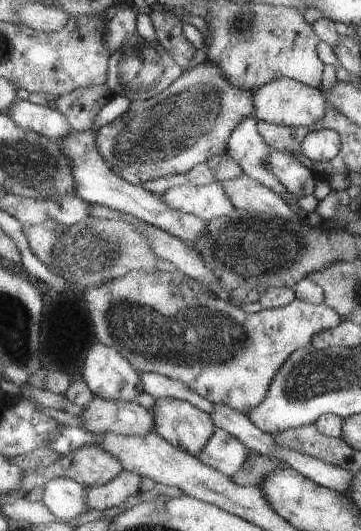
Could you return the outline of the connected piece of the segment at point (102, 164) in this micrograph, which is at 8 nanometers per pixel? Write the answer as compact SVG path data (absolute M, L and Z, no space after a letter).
M118 94L101 109L91 129L84 132L74 130L70 136L59 141L60 146L72 163L76 194L85 201L105 205L119 212L129 213L135 216L136 221L143 220L145 223L164 229L186 242L195 243L207 229L208 221L175 209L158 194L148 192L143 185L131 185L109 165L109 162L101 155L97 147L96 139L100 129L109 122L115 121L120 115L129 112L130 105L131 100L128 97Z

